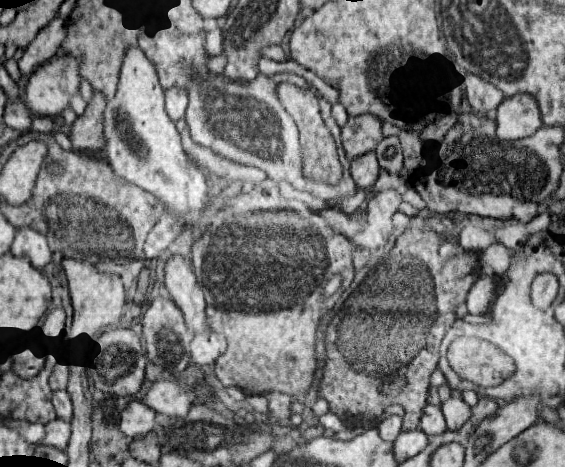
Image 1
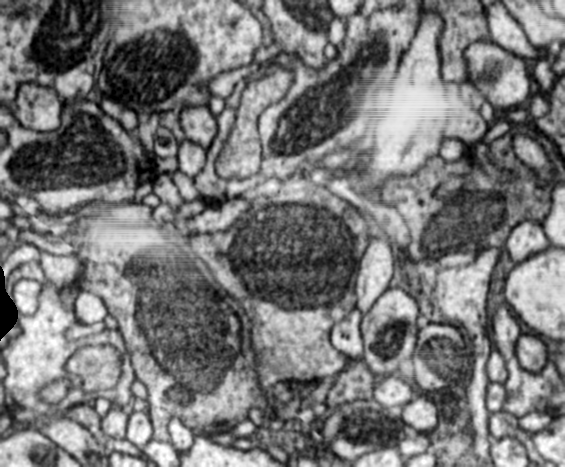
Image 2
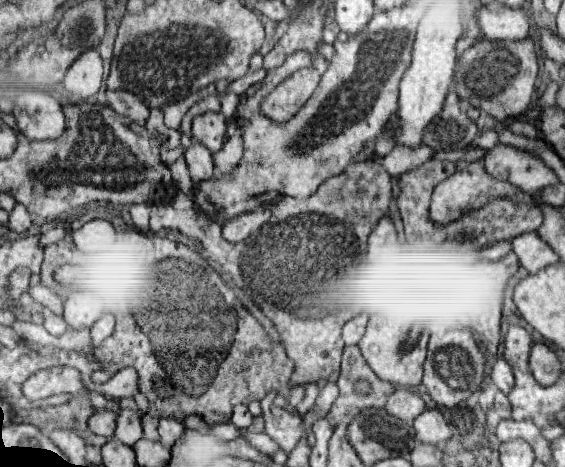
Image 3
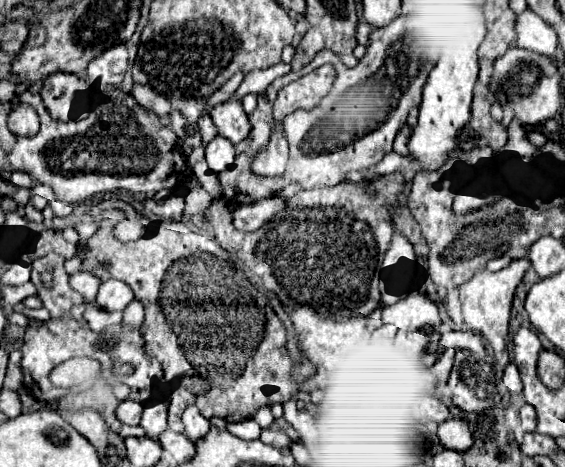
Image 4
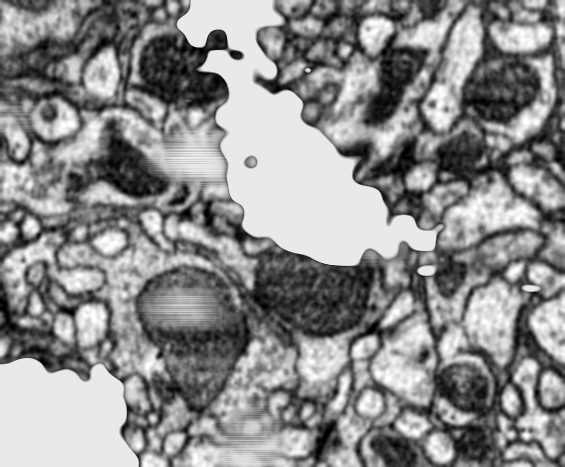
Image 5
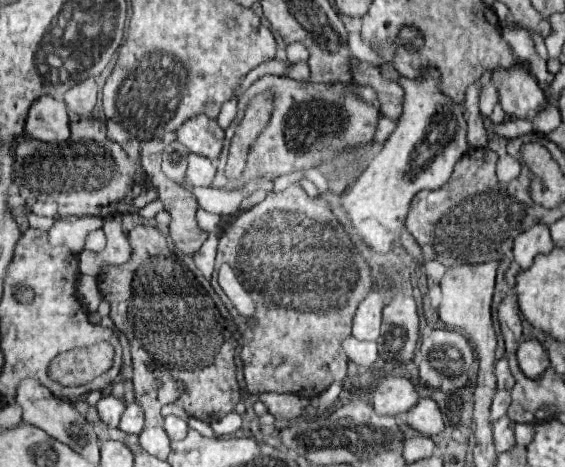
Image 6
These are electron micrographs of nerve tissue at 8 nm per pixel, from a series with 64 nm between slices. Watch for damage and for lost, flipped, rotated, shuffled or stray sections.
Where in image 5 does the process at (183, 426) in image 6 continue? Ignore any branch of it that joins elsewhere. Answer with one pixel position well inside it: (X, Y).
(173, 444)

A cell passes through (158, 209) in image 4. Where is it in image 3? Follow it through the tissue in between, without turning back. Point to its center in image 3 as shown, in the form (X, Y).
(307, 272)

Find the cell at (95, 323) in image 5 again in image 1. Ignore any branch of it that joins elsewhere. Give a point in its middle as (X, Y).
(480, 297)

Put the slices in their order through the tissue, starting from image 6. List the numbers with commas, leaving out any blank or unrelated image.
6, 1, 2, 4, 3, 5

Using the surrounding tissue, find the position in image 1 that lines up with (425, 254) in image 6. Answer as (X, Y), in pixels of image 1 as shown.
(139, 254)

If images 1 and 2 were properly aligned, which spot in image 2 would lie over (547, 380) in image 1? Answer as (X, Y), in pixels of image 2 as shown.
(25, 387)

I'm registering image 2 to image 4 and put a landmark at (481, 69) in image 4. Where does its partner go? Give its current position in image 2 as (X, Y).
(448, 59)

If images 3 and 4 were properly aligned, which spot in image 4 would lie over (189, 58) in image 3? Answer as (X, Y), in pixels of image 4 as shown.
(215, 47)

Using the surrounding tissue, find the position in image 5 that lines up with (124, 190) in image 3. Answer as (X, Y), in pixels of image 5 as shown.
(139, 198)

